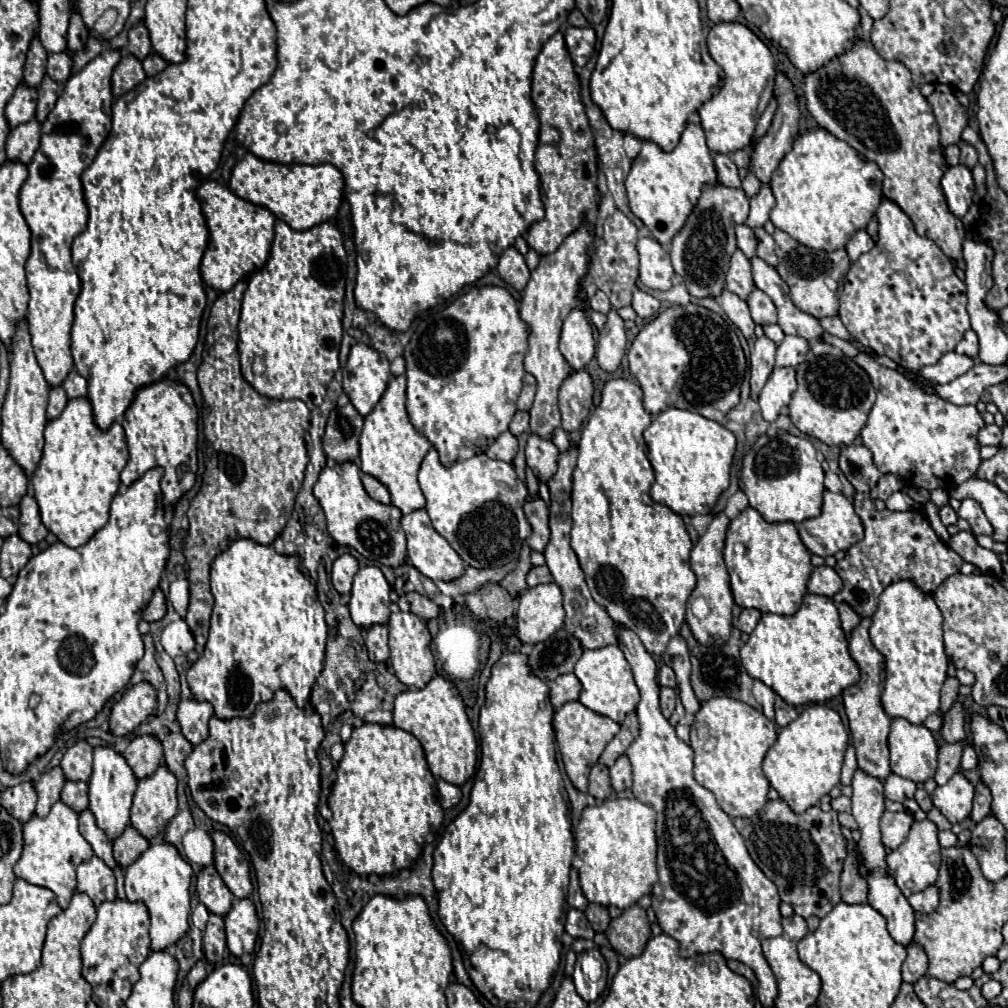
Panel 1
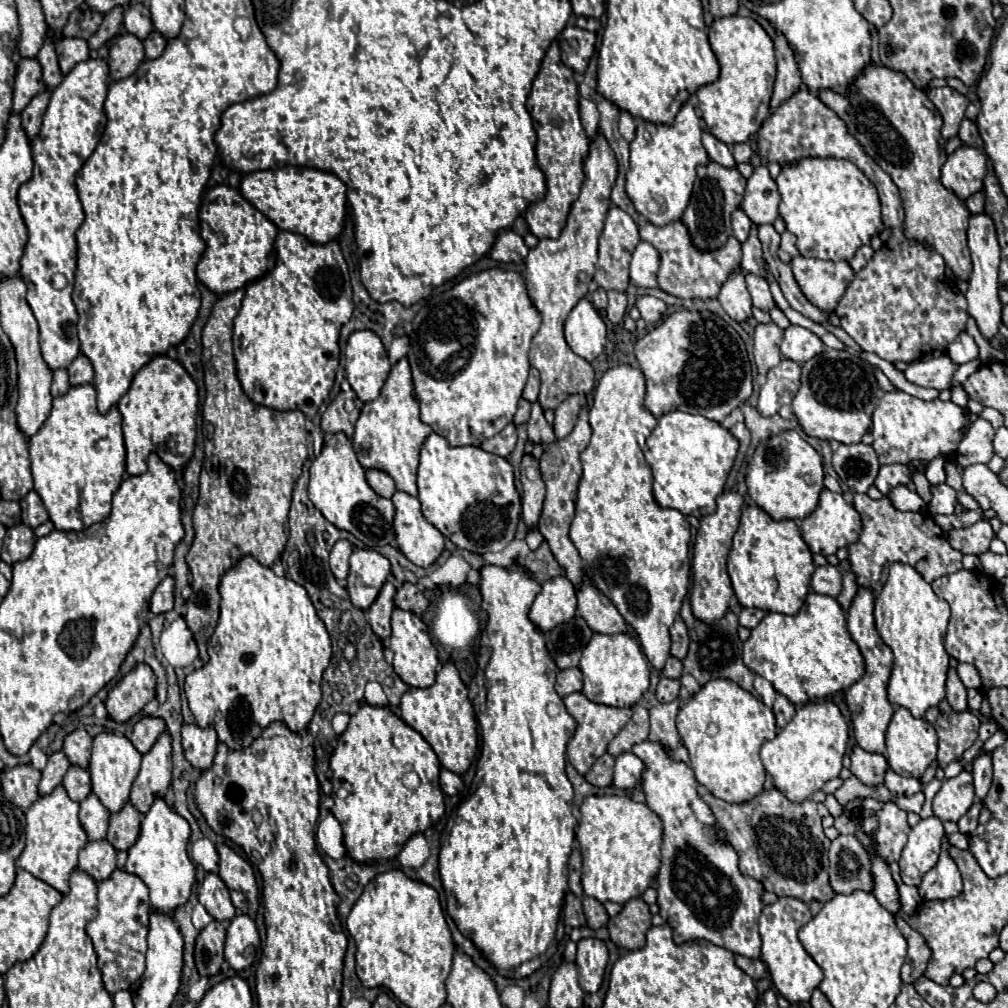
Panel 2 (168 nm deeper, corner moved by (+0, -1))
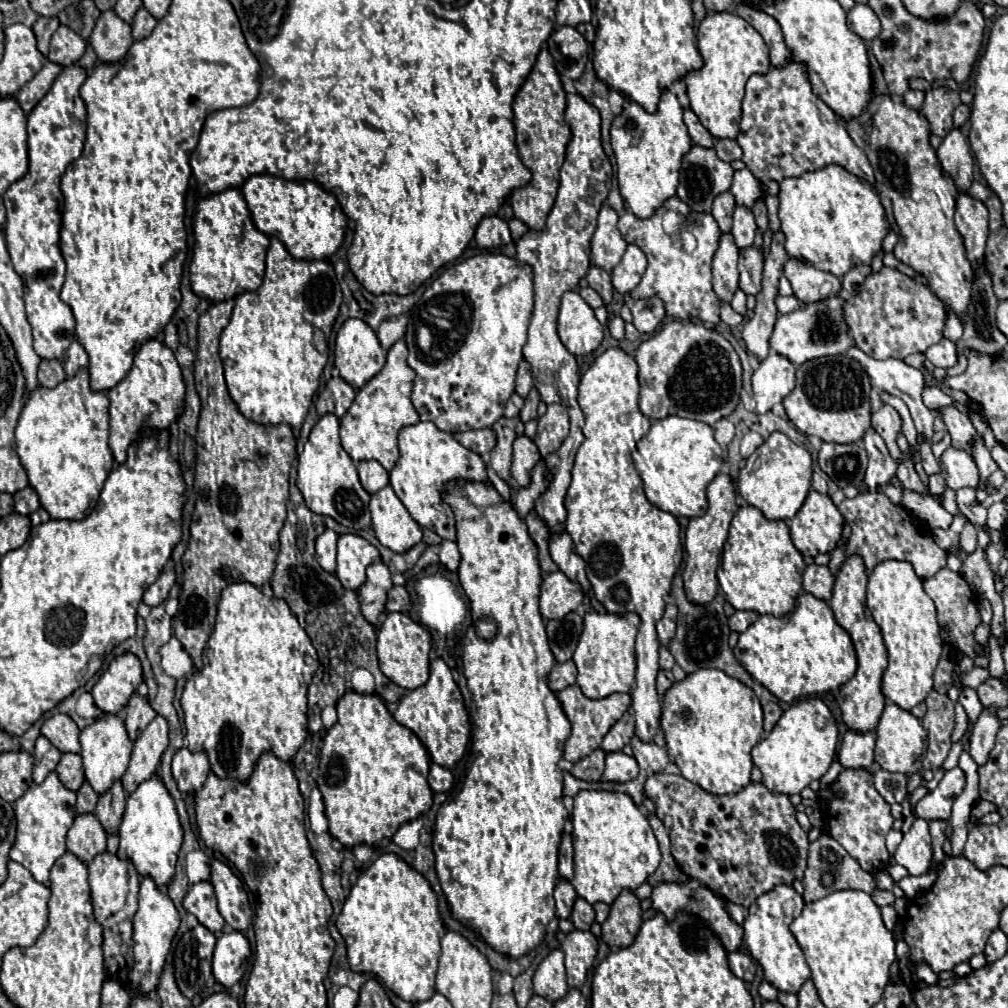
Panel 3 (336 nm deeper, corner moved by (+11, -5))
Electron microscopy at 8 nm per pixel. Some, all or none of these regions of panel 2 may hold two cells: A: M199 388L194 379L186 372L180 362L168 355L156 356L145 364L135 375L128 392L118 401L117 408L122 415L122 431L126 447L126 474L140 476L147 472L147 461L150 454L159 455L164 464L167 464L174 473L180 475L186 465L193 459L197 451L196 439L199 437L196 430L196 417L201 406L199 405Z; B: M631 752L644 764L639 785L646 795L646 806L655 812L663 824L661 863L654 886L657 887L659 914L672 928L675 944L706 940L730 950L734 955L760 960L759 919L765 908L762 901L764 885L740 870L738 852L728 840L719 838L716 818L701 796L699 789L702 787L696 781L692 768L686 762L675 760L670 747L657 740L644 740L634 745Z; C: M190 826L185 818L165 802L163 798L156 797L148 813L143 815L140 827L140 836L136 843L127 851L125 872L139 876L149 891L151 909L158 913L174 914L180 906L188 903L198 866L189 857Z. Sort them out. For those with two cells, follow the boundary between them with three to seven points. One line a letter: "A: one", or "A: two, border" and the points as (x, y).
A: one
B: one
C: one

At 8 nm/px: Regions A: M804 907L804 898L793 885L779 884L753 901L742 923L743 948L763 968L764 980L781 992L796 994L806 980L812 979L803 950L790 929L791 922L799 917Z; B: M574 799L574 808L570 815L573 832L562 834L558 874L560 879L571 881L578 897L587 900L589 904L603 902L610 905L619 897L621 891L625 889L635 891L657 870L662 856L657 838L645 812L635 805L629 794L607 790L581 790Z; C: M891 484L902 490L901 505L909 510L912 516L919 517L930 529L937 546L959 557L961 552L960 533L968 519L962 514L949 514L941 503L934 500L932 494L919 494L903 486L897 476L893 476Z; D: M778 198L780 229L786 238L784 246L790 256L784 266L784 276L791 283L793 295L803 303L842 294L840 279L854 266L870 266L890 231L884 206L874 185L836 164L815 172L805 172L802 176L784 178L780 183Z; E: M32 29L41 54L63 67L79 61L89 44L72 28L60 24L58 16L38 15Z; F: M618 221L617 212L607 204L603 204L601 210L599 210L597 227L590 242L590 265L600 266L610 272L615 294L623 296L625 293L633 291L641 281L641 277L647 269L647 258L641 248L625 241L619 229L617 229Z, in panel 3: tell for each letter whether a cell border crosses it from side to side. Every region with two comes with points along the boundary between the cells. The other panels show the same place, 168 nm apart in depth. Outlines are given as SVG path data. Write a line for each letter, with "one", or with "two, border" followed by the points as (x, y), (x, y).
A: one
B: two, border (572, 833), (573, 875), (570, 880)
C: two, border (955, 514), (947, 527), (934, 527), (932, 529)
D: two, border (790, 257), (802, 259), (818, 269), (832, 273), (840, 278)
E: two, border (60, 24), (50, 37), (46, 57)
F: two, border (628, 244), (620, 258), (610, 272)

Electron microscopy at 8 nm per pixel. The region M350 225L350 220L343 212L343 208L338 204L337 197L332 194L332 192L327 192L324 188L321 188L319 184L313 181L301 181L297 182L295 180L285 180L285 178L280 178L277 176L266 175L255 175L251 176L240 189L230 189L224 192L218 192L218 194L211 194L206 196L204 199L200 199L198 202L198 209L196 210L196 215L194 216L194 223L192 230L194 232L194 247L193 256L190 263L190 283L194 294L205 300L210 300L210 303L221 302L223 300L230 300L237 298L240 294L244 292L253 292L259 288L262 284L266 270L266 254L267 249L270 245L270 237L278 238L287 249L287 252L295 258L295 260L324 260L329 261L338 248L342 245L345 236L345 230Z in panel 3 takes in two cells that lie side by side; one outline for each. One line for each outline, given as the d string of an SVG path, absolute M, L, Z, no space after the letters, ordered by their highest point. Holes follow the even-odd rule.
M251 176L240 188L255 227L278 238L295 260L329 261L342 245L350 220L337 197L313 181L285 180L277 176Z
M240 189L225 190L200 199L192 230L195 244L190 261L190 283L194 294L214 303L237 298L261 286L270 236L255 227Z

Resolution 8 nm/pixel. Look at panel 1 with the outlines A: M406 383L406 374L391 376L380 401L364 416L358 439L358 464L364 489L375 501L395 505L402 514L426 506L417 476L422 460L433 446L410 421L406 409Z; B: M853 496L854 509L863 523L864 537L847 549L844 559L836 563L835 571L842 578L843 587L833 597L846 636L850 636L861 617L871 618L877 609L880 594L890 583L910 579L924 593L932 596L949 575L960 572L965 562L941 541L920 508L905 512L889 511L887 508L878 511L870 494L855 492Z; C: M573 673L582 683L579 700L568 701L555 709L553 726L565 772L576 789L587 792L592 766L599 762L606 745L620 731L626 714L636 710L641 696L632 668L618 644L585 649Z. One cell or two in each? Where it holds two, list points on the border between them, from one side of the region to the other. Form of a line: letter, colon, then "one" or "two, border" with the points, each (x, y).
A: two, border (362, 473), (371, 474), (387, 489), (391, 503)
B: two, border (837, 604), (841, 601), (845, 602), (860, 617)
C: two, border (578, 700), (599, 714), (603, 714), (620, 724)

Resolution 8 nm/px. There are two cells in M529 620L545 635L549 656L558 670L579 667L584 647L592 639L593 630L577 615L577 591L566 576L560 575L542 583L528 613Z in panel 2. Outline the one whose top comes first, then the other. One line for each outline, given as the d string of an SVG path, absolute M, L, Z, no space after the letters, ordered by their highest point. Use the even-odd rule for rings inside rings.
M560 575L542 583L528 613L540 633L565 624L577 615L577 591L566 576Z
M574 615L572 620L556 625L556 628L544 635L549 656L558 670L565 670L579 667L582 651L592 639L593 630L583 617Z

